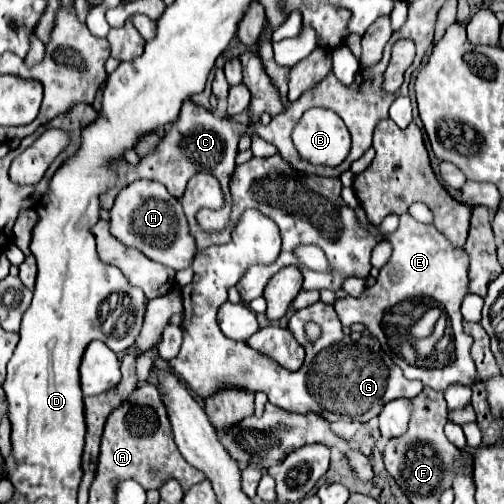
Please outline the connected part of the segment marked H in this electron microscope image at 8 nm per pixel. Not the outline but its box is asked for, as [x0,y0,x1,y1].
[110,180,196,270]

